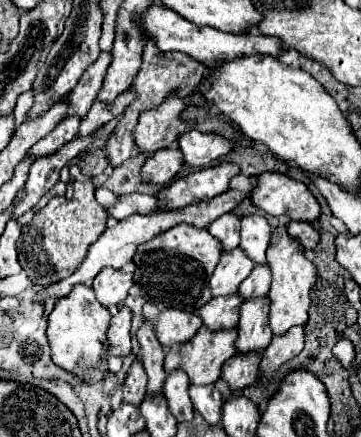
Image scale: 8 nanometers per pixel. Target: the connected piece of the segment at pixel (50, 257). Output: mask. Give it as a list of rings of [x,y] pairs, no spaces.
[[[75,178],[71,182],[73,198],[55,196],[49,204],[39,210],[33,220],[21,228],[21,236],[17,240],[17,254],[21,268],[27,272],[29,280],[37,286],[49,286],[51,282],[59,282],[75,272],[79,262],[83,262],[87,254],[87,246],[99,238],[105,230],[107,210],[95,200],[95,186],[91,178]]]

